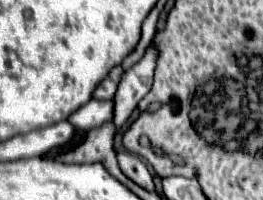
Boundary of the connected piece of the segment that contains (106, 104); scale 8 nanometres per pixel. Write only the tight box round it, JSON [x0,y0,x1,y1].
[68,99,112,131]

